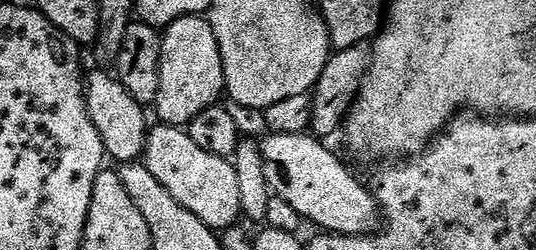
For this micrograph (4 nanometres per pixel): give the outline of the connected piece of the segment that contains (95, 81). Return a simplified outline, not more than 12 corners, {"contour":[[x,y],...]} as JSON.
{"contour":[[110,71],[86,77],[87,117],[120,165],[147,149],[144,105]]}

